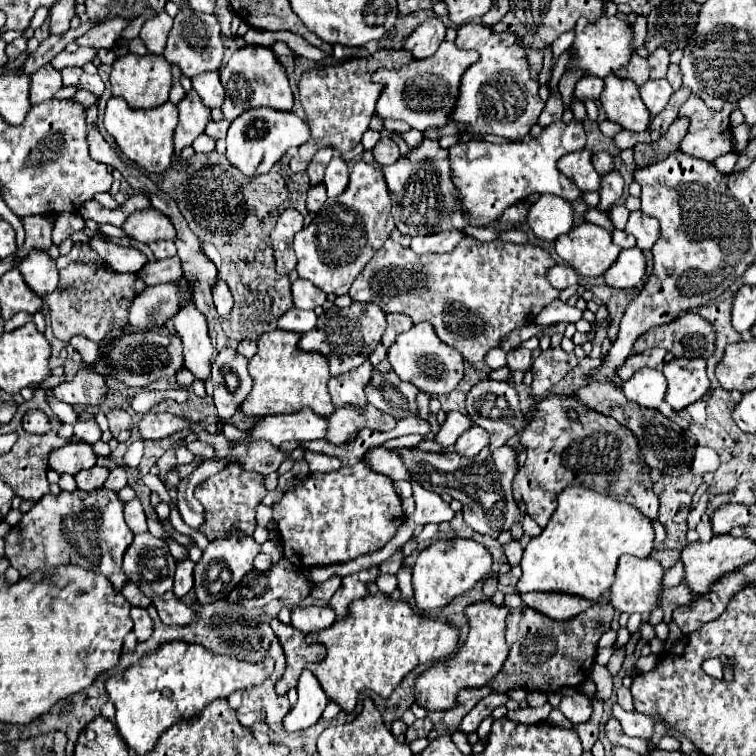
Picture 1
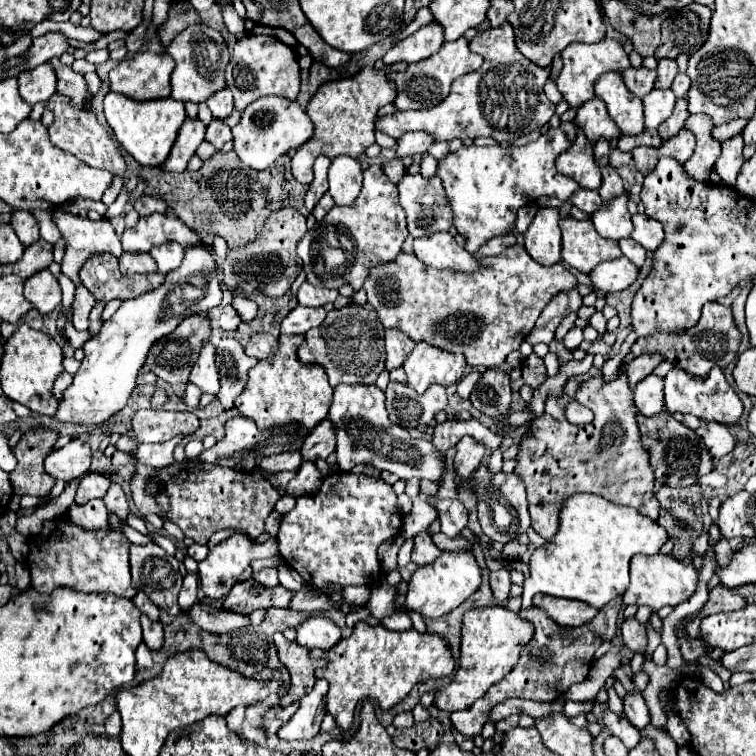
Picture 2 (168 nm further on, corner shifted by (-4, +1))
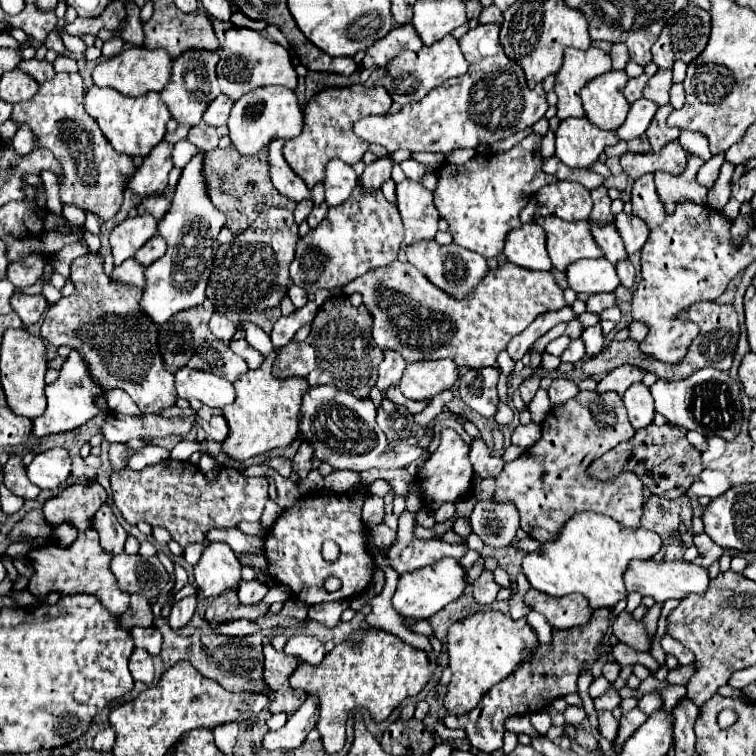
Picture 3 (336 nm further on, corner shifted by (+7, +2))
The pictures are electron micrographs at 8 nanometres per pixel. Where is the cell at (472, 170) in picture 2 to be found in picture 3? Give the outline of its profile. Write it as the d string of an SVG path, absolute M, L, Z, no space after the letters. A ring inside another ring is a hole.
M529 134L509 152L503 152L493 158L473 158L465 166L445 164L439 170L439 182L435 190L435 206L449 222L449 232L453 236L453 244L463 246L481 254L483 258L499 258L503 252L505 236L521 226L519 214L529 202L529 198L543 186L555 182L553 176L541 170L539 156L541 136ZM465 168L465 170L463 170ZM463 174L467 180L463 180Z

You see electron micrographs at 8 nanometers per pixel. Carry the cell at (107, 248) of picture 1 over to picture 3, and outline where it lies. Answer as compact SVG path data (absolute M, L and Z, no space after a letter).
M129 258L127 262L123 262L121 266L115 266L111 278L115 282L121 282L121 284L133 284L137 288L145 288L145 274L143 274L143 266L137 264L133 258Z

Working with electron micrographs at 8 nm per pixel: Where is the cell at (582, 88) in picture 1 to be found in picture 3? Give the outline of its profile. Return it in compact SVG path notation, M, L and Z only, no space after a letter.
M587 118L563 120L555 132L555 156L569 168L589 170L605 146L617 144L615 132L593 126Z

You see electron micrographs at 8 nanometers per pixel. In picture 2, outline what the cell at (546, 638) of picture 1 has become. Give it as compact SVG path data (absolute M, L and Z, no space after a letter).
M614 597L590 621L590 629L588 629L588 625L562 627L562 625L554 623L540 607L534 607L534 605L528 609L520 609L518 615L534 625L532 641L528 641L528 645L524 645L524 649L520 651L520 661L516 663L516 669L512 669L512 673L508 673L508 677L504 677L504 681L492 685L492 689L488 689L488 693L480 701L476 701L476 705L472 705L472 709L456 711L450 715L450 721L454 723L454 727L462 735L474 737L476 733L482 731L482 725L488 721L488 711L496 703L502 703L504 699L522 697L522 699L550 703L550 701L558 699L570 685L582 683L588 677L588 671L590 671L590 665L592 665L598 645L616 635L616 629L618 629L616 621L618 621L620 607L622 607L622 597Z

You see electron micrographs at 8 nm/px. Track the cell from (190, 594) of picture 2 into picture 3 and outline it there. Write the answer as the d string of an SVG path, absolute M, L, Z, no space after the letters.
M189 596L181 602L177 602L173 608L171 608L171 616L169 616L169 626L171 628L183 628L195 614L195 608L197 608L197 598L195 596Z

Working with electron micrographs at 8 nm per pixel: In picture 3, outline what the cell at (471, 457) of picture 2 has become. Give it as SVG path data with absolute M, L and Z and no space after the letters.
M443 428L441 430L441 444L435 450L435 454L431 454L427 458L427 462L423 464L423 468L417 474L417 482L421 488L421 496L423 496L423 504L431 510L437 512L441 504L451 502L455 504L461 496L471 492L473 486L473 468L469 462L469 444L463 442L463 438L453 430L453 428Z

